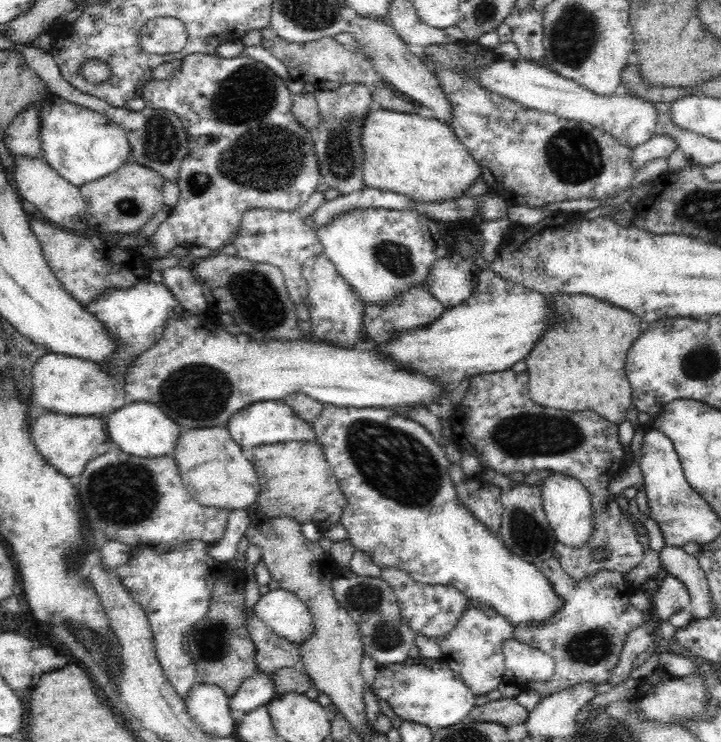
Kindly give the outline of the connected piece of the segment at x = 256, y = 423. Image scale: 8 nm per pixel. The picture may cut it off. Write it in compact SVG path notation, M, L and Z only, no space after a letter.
M267 400L250 404L232 415L227 427L232 440L242 448L256 448L262 444L276 444L290 441L316 441L313 425L298 418L294 411L282 400Z

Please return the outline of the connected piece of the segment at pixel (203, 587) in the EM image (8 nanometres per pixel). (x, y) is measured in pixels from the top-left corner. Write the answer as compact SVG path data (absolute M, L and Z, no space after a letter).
M189 540L164 552L141 548L117 568L123 586L145 610L154 634L158 663L180 699L198 682L197 667L189 652L189 637L206 616L214 582L222 575L219 563L206 551L208 546L211 544L202 540Z

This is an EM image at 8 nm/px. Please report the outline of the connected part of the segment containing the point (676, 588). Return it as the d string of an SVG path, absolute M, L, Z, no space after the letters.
M666 575L658 584L658 592L652 599L656 614L663 621L668 621L674 612L688 609L691 606L691 596L687 586L675 576Z

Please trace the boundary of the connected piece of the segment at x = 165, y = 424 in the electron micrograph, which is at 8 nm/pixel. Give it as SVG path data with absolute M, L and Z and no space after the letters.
M148 402L125 404L122 408L109 413L108 418L110 442L114 443L122 452L140 456L140 458L172 457L174 444L180 436L181 428L172 421L172 418L168 418L161 408Z

